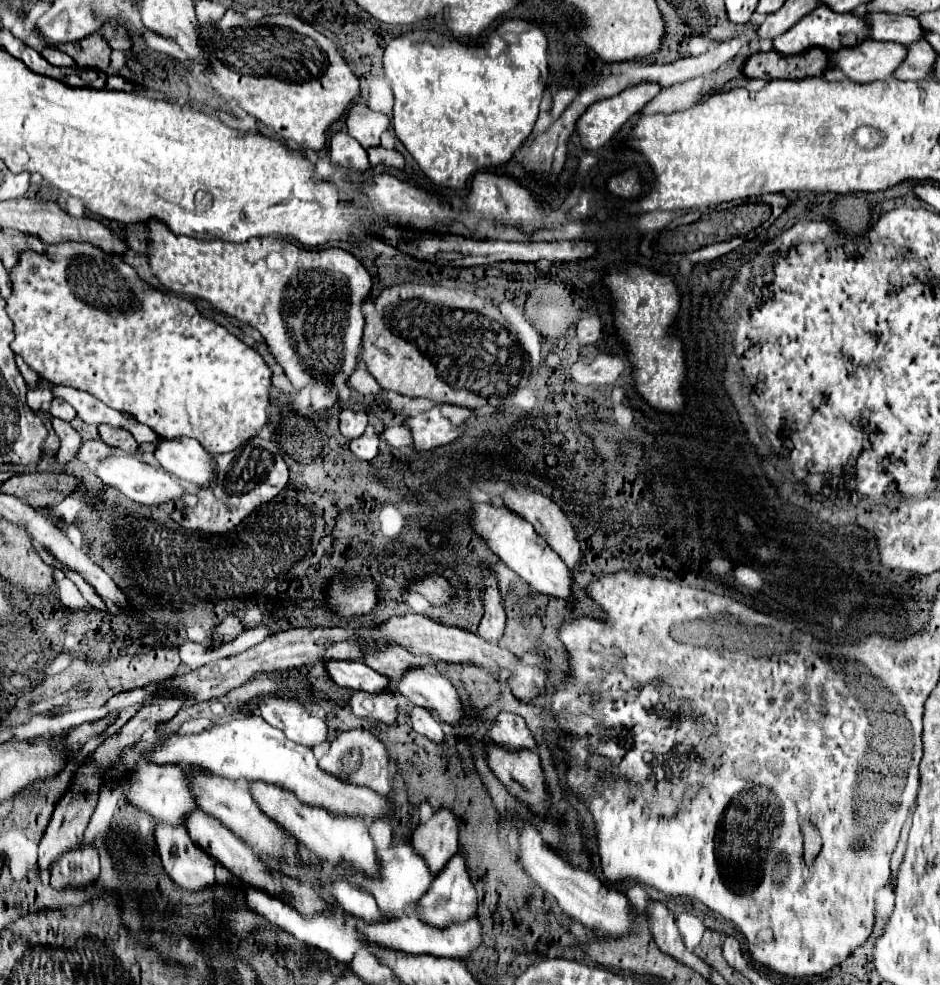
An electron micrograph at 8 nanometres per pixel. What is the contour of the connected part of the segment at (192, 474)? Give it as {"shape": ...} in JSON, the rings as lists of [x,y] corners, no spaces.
{"shape":[[[180,437],[180,439],[166,439],[158,443],[156,449],[156,461],[164,465],[164,469],[180,479],[186,479],[200,487],[210,487],[218,473],[214,459],[192,439]]]}

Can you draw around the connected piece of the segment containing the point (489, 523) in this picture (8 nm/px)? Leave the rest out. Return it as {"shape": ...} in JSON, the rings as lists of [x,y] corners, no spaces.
{"shape":[[[480,503],[474,511],[472,527],[488,543],[488,547],[502,559],[502,563],[508,565],[514,573],[518,573],[536,591],[564,599],[568,603],[576,601],[572,593],[572,583],[574,583],[572,571],[568,569],[568,565],[564,565],[562,557],[556,551],[552,551],[552,547],[540,535],[536,535],[534,527],[526,519],[518,517],[516,513],[504,507],[492,507],[488,503]]]}

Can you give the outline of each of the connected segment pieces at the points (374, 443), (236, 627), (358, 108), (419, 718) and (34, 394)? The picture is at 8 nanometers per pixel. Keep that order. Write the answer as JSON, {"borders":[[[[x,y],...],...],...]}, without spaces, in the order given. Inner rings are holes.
{"borders":[[[[362,435],[358,439],[352,439],[350,441],[350,451],[358,457],[358,459],[364,459],[364,461],[370,461],[378,455],[378,437],[368,437],[368,435]]],[[[224,619],[224,623],[222,625],[218,625],[216,629],[214,629],[214,639],[216,641],[232,641],[232,639],[236,639],[240,633],[242,633],[244,629],[242,629],[242,625],[238,623],[238,619]]],[[[362,103],[354,105],[346,119],[348,135],[354,137],[364,149],[380,145],[380,135],[388,129],[388,125],[390,125],[390,119],[386,115],[374,113]]],[[[414,707],[412,713],[410,713],[410,723],[412,723],[412,729],[424,737],[428,737],[430,741],[442,745],[444,743],[444,731],[440,729],[440,723],[426,711],[426,709],[420,709],[420,707]]],[[[45,379],[40,381],[36,389],[28,390],[27,403],[34,412],[38,412],[43,402],[47,402],[50,399],[50,388],[53,389],[53,383]]]]}

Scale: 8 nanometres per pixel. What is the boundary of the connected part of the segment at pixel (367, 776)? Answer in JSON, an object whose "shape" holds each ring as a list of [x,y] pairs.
{"shape":[[[344,731],[338,735],[338,739],[332,741],[330,751],[326,755],[320,757],[318,765],[340,777],[342,781],[348,783],[356,783],[356,785],[366,785],[370,789],[376,789],[380,795],[388,795],[390,793],[390,783],[388,783],[388,775],[386,775],[386,763],[388,763],[388,751],[382,745],[382,741],[370,733],[370,731]]]}

